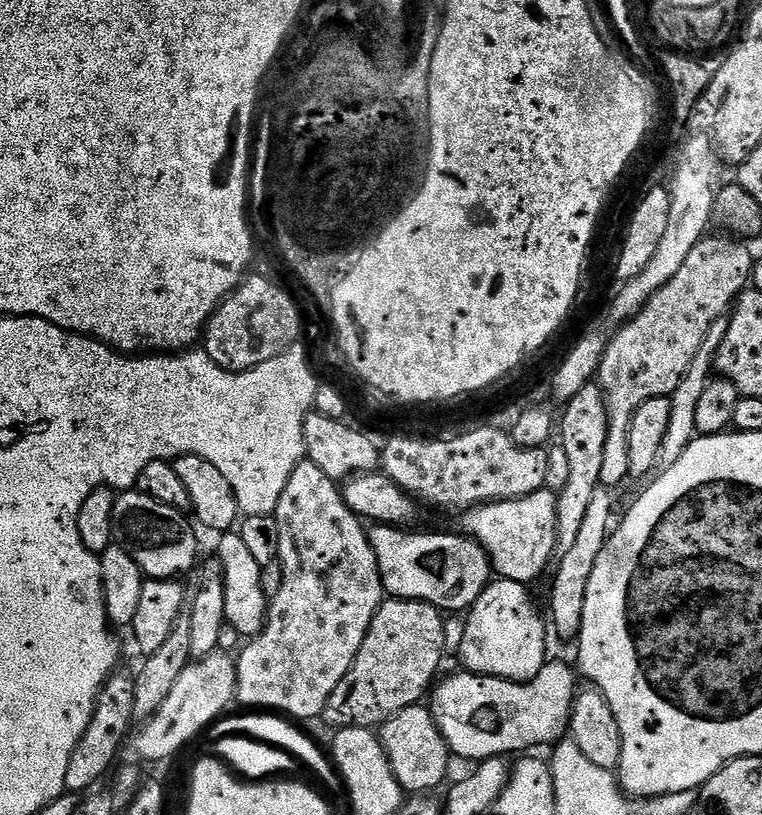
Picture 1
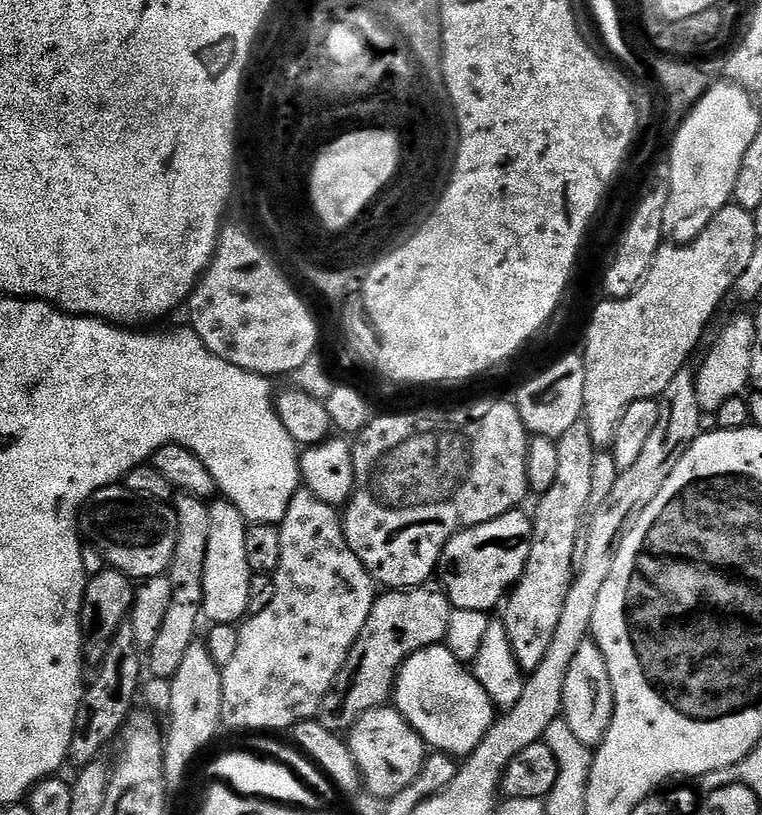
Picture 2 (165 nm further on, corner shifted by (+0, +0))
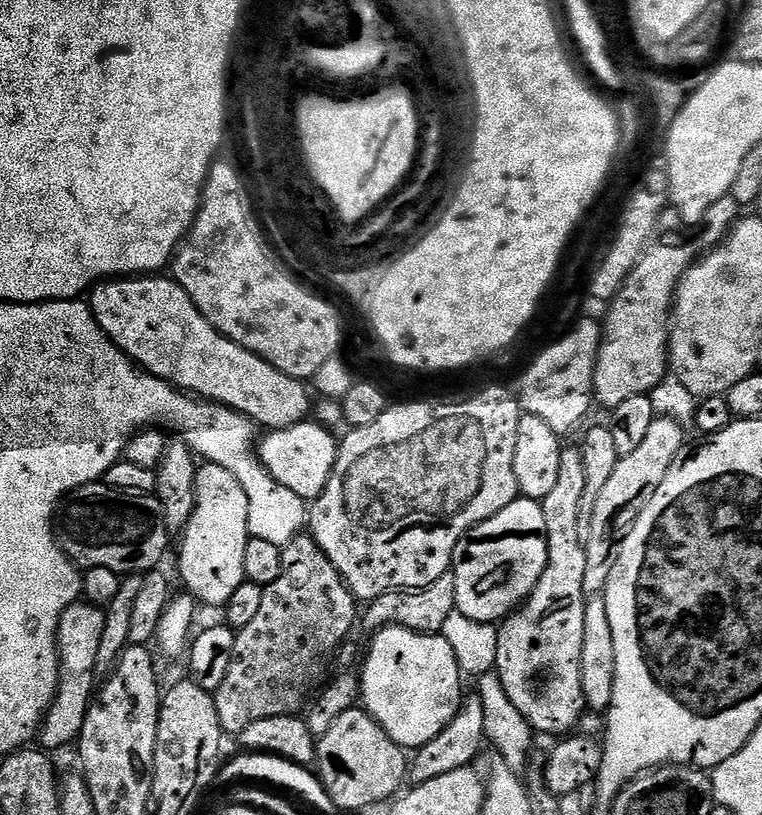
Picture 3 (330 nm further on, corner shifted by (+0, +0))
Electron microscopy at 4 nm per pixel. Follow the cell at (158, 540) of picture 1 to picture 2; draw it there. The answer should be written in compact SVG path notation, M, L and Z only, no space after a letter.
M106 486L95 492L80 510L78 527L81 537L89 545L99 548L107 563L133 582L143 582L155 576L165 575L174 558L174 542L178 542L175 511L168 504L130 494L130 490L123 486Z

